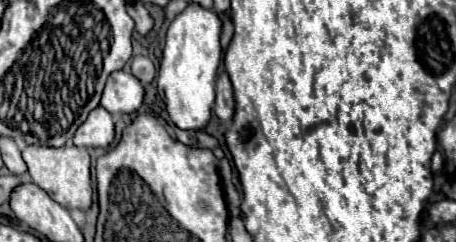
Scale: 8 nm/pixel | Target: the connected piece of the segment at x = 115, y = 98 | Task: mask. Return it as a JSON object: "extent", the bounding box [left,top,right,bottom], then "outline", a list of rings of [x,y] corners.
{"extent":[101,71,143,113],"outline":[[[113,71],[101,95],[101,107],[109,113],[135,113],[143,103],[143,87],[129,71]]]}

